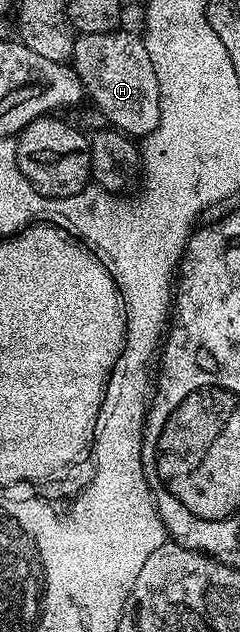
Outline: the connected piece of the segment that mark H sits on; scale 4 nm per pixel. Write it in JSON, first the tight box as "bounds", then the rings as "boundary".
{"bounds":[71,30,161,138],"boundary":[[[116,30],[105,34],[79,34],[75,38],[75,49],[71,55],[73,67],[79,80],[83,83],[84,93],[99,107],[110,127],[126,132],[132,138],[146,138],[157,126],[161,112],[159,101],[159,83],[157,70],[153,70],[153,61],[149,58],[149,50],[145,50],[142,39],[131,32]]]}

